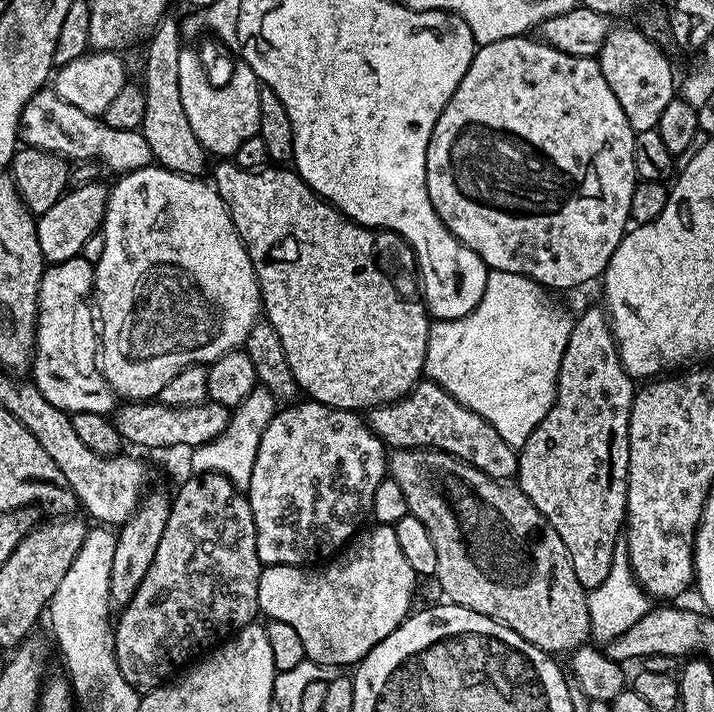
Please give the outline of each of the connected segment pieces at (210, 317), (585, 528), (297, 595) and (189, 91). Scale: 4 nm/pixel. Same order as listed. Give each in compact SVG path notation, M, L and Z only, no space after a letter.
M149 166L133 172L125 172L117 180L120 181L116 185L114 183L111 185L102 225L104 234L102 258L98 258L94 266L96 269L94 304L98 309L99 319L102 321L98 340L102 345L102 371L106 382L115 390L117 397L128 402L143 402L159 397L162 386L166 386L166 382L170 382L174 374L186 370L186 366L213 364L218 358L222 358L222 354L235 352L243 345L244 339L248 337L250 330L262 316L260 283L256 280L256 271L250 262L247 250L244 249L240 235L236 233L228 207L207 179L183 176L177 172L171 172L168 168Z
M600 306L586 309L580 317L578 315L575 317L572 333L566 342L566 354L562 354L562 366L560 367L558 382L556 383L556 401L550 406L546 418L542 418L542 422L538 422L534 434L530 434L530 438L526 438L523 448L519 449L518 452L520 458L518 487L520 491L526 494L526 498L530 498L533 506L550 522L550 526L554 526L554 530L558 530L558 534L568 551L570 562L574 566L574 574L578 578L578 582L586 590L602 586L602 582L606 580L606 574L610 574L612 555L616 547L618 547L616 535L619 532L621 535L622 529L626 524L626 513L628 510L628 459L630 458L628 427L630 426L630 410L632 409L632 398L634 395L632 384L634 384L633 377L628 375L628 372L624 369L623 362L620 361L616 342L612 338L612 329L606 319L605 309Z
M376 524L369 532L361 531L328 566L261 567L258 606L268 620L294 626L309 661L355 666L379 640L387 638L408 619L418 577L403 557L391 524Z
M184 46L178 54L178 91L182 94L186 118L205 152L213 157L220 156L216 158L235 157L238 146L260 131L261 82L248 64L240 62L237 65L232 77L219 88L208 81L208 72L194 49Z

